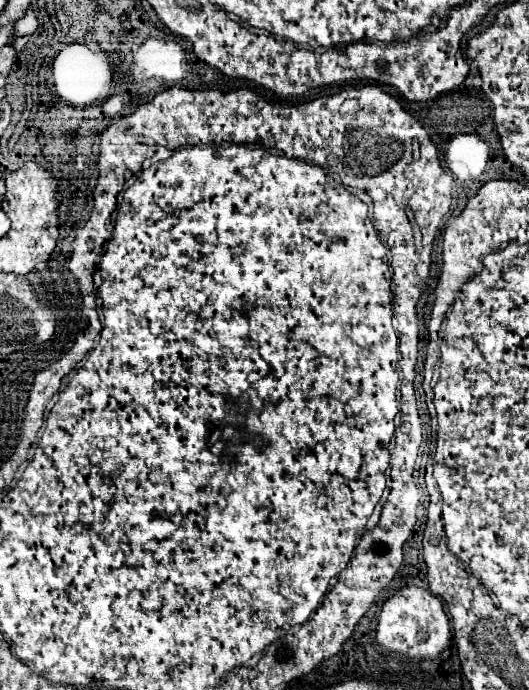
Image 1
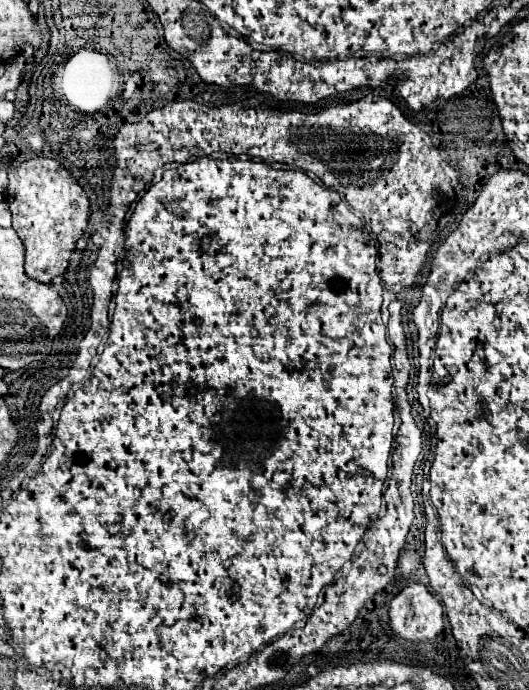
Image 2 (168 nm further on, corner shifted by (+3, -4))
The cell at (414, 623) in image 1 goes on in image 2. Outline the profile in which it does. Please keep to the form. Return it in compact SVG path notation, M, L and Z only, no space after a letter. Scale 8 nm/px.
M411 583L391 599L389 625L403 641L435 641L443 631L443 607L425 585Z

